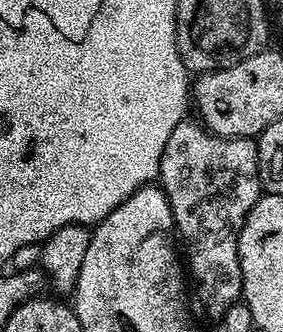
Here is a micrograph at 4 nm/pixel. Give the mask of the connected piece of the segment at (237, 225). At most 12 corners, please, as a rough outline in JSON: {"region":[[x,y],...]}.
{"region":[[200,121],[159,185],[207,313],[242,297],[237,234],[263,193],[256,141]]}

